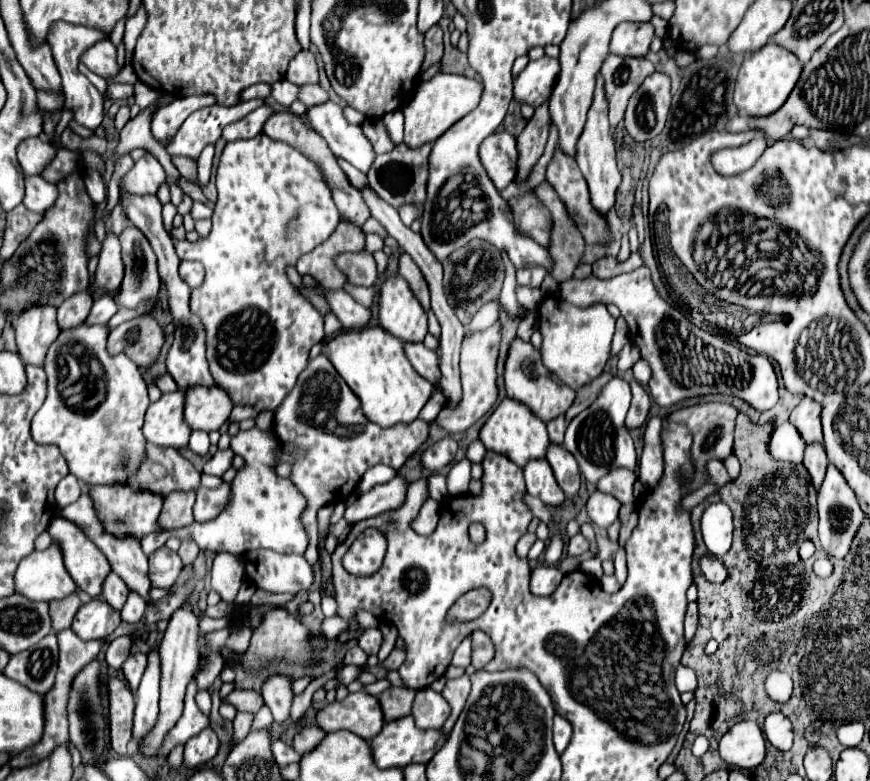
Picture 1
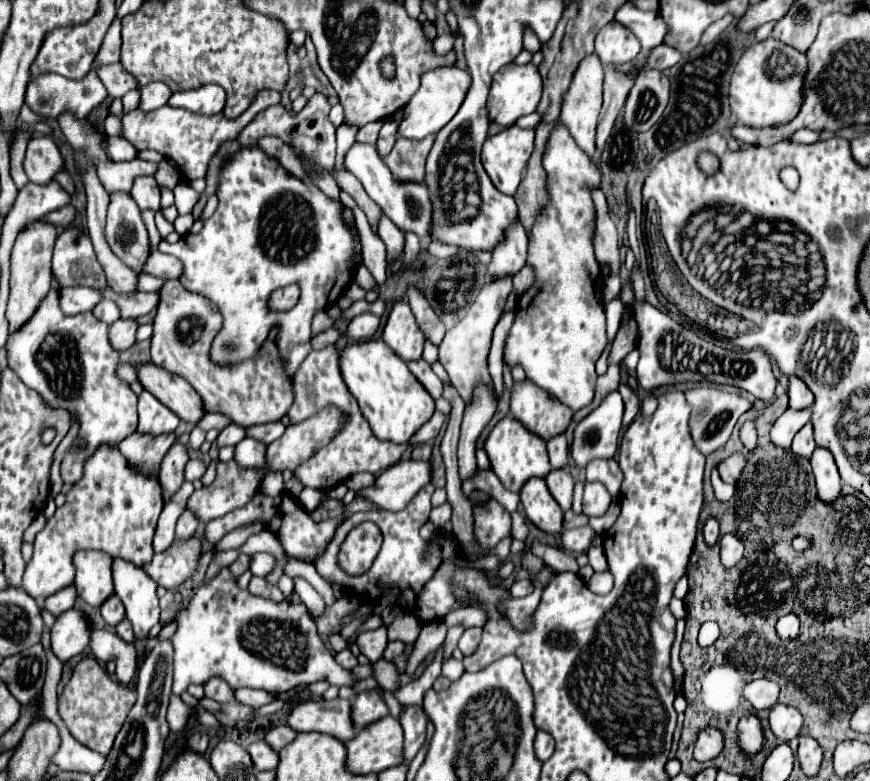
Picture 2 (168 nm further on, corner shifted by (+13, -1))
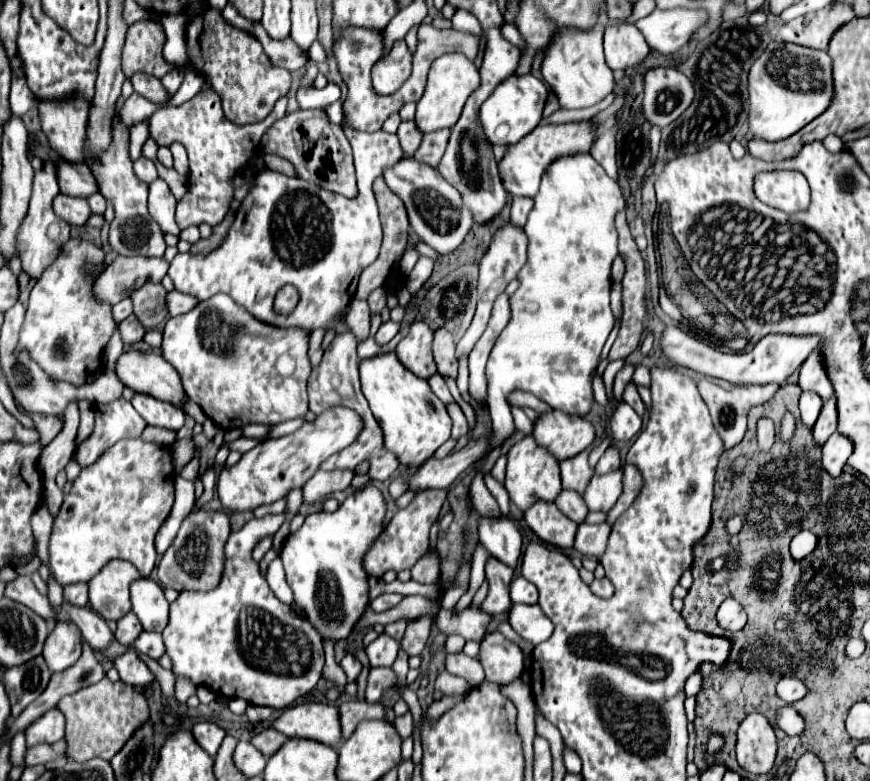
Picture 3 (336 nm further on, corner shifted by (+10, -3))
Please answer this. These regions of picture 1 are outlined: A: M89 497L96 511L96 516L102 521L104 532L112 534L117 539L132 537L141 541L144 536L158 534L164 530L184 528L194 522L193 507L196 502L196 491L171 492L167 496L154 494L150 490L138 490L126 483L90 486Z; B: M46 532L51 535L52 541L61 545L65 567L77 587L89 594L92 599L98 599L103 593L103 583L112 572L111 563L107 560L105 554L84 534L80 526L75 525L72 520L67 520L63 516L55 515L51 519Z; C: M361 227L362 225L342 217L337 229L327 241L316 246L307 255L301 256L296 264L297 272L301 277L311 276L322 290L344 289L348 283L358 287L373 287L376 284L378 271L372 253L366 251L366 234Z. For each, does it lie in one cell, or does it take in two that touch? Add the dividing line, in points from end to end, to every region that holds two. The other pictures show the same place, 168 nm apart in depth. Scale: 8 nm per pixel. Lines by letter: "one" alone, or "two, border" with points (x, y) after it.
A: two, border (164, 496), (157, 521), (164, 529)
B: one
C: two, border (365, 251), (344, 253), (336, 259), (337, 266), (345, 274), (348, 282)

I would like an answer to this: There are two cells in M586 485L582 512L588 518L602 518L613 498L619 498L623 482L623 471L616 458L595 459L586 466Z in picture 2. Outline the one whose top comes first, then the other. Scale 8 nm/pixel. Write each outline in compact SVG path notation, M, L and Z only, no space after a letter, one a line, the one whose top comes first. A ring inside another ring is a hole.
M616 458L595 459L586 466L586 482L598 482L610 492L611 498L619 498L623 482L623 471L619 469Z
M585 483L581 513L588 518L602 518L608 511L613 498L611 498L610 492L601 483Z

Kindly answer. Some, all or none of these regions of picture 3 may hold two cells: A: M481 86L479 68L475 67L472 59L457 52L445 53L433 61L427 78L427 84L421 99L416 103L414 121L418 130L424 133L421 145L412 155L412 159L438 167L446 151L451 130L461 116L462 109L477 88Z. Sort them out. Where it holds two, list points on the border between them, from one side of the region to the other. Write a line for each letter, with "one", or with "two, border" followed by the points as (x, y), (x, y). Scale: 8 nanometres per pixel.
A: two, border (451, 128), (439, 128), (424, 134)

